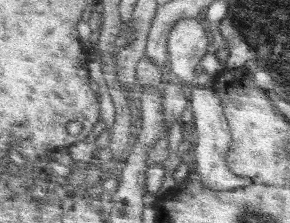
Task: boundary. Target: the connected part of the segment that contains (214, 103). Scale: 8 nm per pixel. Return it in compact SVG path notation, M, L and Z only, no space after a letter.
M200 84L188 89L189 105L195 120L195 135L197 146L195 148L197 171L204 186L218 191L231 190L247 184L247 180L234 175L228 170L226 157L232 144L231 131L225 118L221 97L213 85Z

